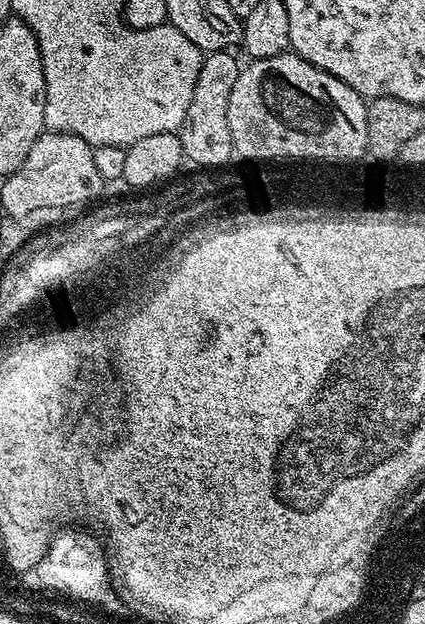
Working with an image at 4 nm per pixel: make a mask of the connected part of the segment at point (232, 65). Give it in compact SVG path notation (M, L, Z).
M229 51L211 52L202 61L202 68L194 79L194 91L190 93L190 109L186 122L181 129L185 159L191 165L202 170L218 170L230 159L235 159L232 130L228 124L228 100L232 94L232 86L236 86L236 78L240 64L230 57Z

